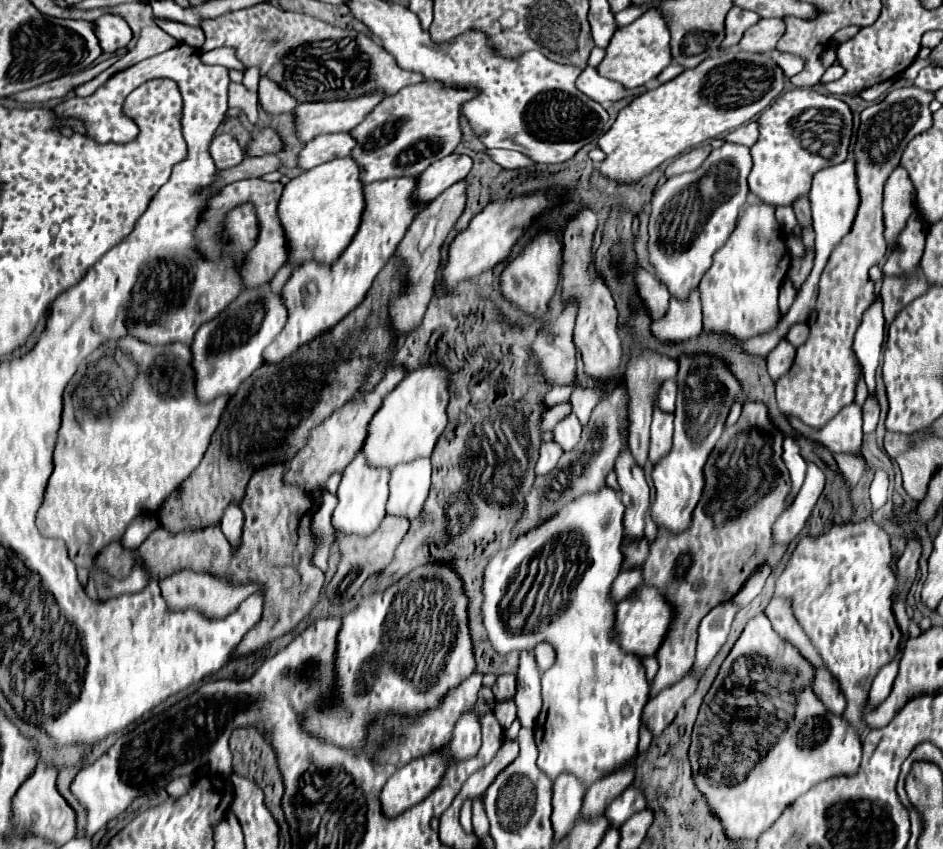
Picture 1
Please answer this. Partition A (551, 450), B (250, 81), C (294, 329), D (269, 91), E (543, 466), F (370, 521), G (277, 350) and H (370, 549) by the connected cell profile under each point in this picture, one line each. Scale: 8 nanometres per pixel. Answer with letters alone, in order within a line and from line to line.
A E
B
C G
D
F
H

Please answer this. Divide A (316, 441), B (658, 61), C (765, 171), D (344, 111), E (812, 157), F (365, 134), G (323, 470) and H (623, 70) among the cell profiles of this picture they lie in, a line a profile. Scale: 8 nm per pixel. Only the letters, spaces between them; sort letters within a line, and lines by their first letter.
A G
B H
C E
D
F

